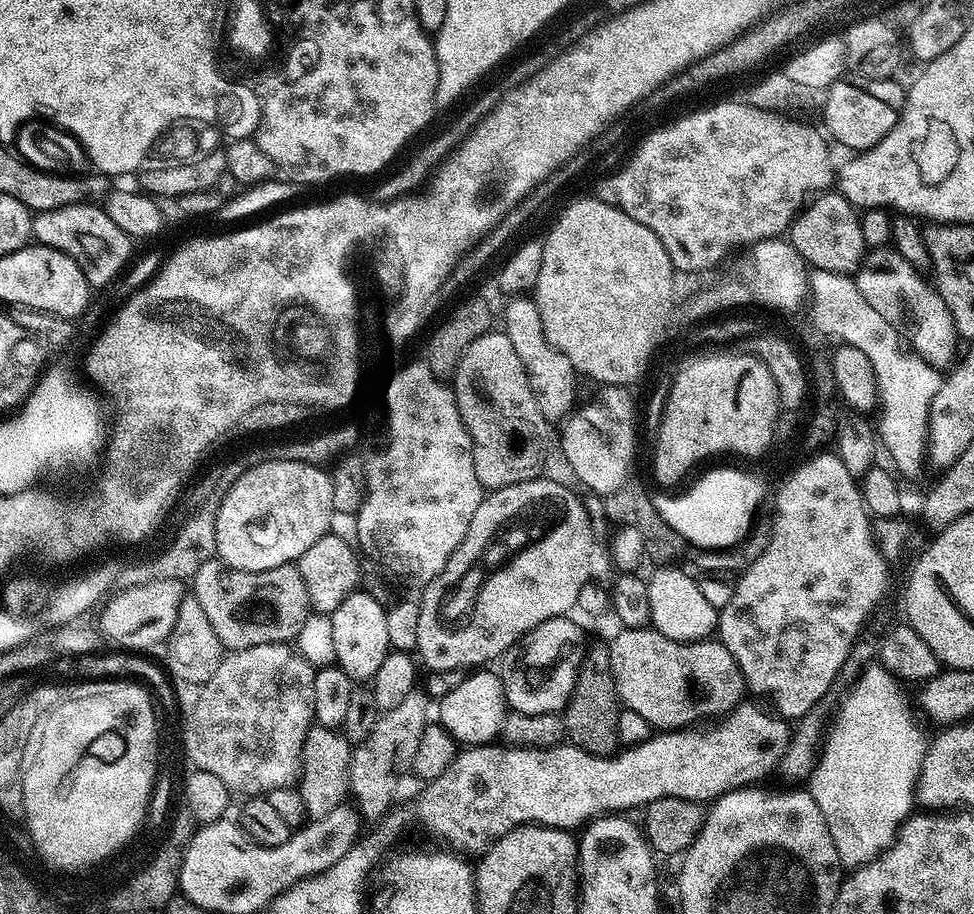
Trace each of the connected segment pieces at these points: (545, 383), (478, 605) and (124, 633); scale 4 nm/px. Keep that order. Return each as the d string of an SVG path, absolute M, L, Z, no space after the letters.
M521 294L507 301L504 308L504 324L502 331L510 338L518 358L522 358L522 366L528 375L532 393L536 395L538 410L549 422L563 421L573 411L572 403L576 400L576 380L578 374L574 366L570 366L570 358L562 354L546 338L542 330L542 318L538 314L535 299Z
M544 479L527 480L518 482L514 486L489 491L478 506L478 510L474 510L474 518L470 518L470 530L466 530L466 538L462 538L462 542L458 542L458 550L454 550L454 554L450 554L442 574L434 577L423 589L424 597L419 597L418 600L420 613L418 614L418 642L416 643L418 660L423 667L425 664L432 672L452 672L455 668L469 667L468 669L471 669L473 666L491 665L488 664L491 660L499 661L504 653L516 645L530 630L534 630L547 620L568 616L576 608L578 590L582 590L582 586L586 586L593 579L592 559L596 556L596 536L592 533L594 521L588 517L588 509L583 499L580 501L566 485L559 484L556 480Z
M151 580L142 586L116 592L104 606L105 627L109 636L125 644L129 650L159 649L167 641L170 630L174 630L174 618L178 618L178 606L185 595L186 584L182 580Z

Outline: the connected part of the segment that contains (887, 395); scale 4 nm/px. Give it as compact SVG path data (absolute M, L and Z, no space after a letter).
M822 272L816 277L816 304L812 307L824 331L834 332L845 339L845 344L854 346L870 358L870 366L876 375L878 391L878 440L900 464L912 468L925 453L926 427L928 425L928 405L934 394L938 394L942 376L937 369L916 355L915 352L902 346L900 336L858 294L858 286L852 276L843 276L833 272Z

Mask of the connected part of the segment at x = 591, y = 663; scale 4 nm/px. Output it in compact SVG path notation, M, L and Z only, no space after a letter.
M589 647L584 653L584 661L580 663L578 670L578 679L574 690L568 699L568 705L563 710L564 731L567 739L578 745L582 750L586 750L595 756L610 756L618 748L618 718L622 711L620 697L616 694L616 683L610 670L610 654L607 647L601 648Z

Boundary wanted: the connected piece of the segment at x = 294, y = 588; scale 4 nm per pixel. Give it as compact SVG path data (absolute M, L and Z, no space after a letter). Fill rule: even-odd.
M283 564L279 568L258 572L258 578L254 572L252 582L254 582L252 592L248 592L246 596L256 598L256 612L252 608L254 600L240 602L232 594L220 594L222 600L216 594L214 596L206 594L206 598L202 596L202 602L198 602L202 614L206 614L206 622L210 622L210 626L214 626L214 634L218 634L218 642L222 642L222 646L226 650L237 652L246 650L250 646L286 644L295 641L310 615L308 599L304 593L304 583L300 578L300 573L292 564ZM212 598L218 598L218 600L214 600L214 604L212 604ZM224 598L228 598L228 600L224 600ZM222 602L226 606L216 608L216 604L222 604Z

